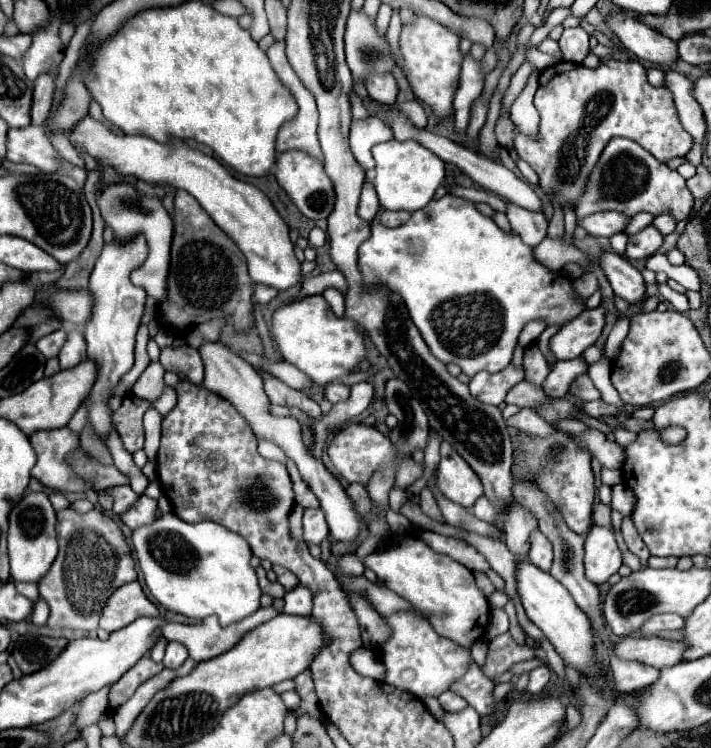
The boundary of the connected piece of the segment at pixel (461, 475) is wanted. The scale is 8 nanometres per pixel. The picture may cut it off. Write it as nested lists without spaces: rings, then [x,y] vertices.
[[[447,441],[441,443],[437,487],[447,499],[459,503],[461,507],[471,507],[477,497],[483,495],[481,481],[477,481],[477,473],[469,469],[465,459]]]

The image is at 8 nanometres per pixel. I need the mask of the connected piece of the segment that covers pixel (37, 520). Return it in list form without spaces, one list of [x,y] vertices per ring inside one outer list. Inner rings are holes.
[[[27,493],[9,513],[9,563],[11,577],[17,581],[35,581],[47,573],[57,557],[55,509],[45,493]]]

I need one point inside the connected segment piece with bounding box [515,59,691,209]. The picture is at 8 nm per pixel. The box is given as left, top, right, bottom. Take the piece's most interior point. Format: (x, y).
(581, 109)

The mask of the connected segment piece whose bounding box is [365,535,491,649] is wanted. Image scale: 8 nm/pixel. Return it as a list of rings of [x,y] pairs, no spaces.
[[[403,535],[395,537],[395,545],[389,545],[383,553],[367,555],[365,565],[381,579],[387,589],[411,603],[417,613],[425,615],[439,635],[465,649],[471,649],[473,643],[483,637],[491,611],[487,597],[475,585],[473,573],[465,565],[453,561],[449,555],[435,553],[423,541]]]

